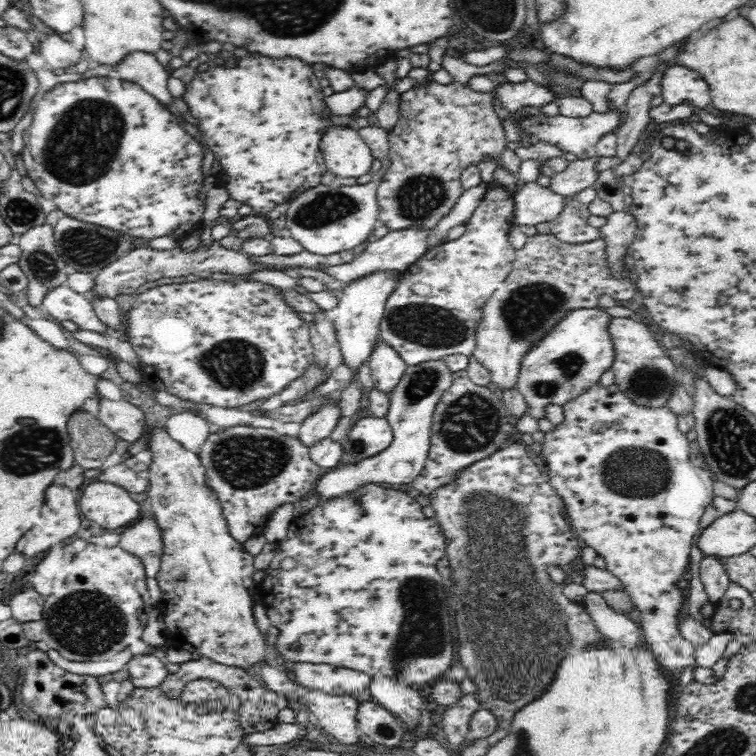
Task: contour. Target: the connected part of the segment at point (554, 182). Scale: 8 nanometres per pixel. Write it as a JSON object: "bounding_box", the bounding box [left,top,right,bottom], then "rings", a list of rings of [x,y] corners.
{"bounding_box":[547,158,598,196],"rings":[[[588,158],[588,160],[573,160],[567,165],[567,168],[551,177],[547,188],[551,188],[556,194],[569,196],[577,194],[588,186],[593,186],[593,182],[598,174],[595,174],[594,165],[597,160]]]}

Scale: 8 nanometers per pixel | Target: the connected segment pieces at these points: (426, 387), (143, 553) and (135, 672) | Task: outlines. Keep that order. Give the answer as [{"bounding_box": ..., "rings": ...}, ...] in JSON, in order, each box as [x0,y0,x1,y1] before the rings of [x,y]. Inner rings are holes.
[{"bounding_box":[295,359,452,506],"rings":[[[443,359],[421,362],[419,365],[408,365],[404,374],[400,377],[398,384],[394,386],[394,390],[389,394],[390,403],[388,410],[385,414],[385,419],[389,422],[393,432],[393,439],[390,446],[387,446],[384,450],[381,450],[374,456],[369,456],[353,463],[340,463],[334,468],[322,471],[321,475],[314,481],[313,487],[307,494],[300,498],[295,506],[299,505],[299,502],[306,500],[308,496],[316,496],[319,503],[326,500],[334,500],[334,498],[344,498],[344,496],[350,496],[352,492],[368,486],[368,484],[393,484],[401,485],[412,482],[417,474],[424,468],[428,453],[431,447],[431,420],[432,413],[436,408],[442,394],[448,390],[448,386],[452,384],[452,371],[444,364]]]},{"bounding_box":[119,514,164,576],"rings":[[[141,514],[134,523],[122,529],[119,546],[140,558],[148,576],[158,574],[160,558],[164,552],[164,538],[154,516]]]},{"bounding_box":[125,647,168,688],"rings":[[[139,647],[126,662],[125,670],[134,688],[159,688],[168,676],[164,665],[155,654],[146,654]]]}]

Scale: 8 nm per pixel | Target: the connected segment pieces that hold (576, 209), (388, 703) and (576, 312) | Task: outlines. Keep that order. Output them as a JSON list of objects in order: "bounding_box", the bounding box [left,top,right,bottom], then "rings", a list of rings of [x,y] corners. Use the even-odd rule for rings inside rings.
[{"bounding_box":[551,198,599,243],"rings":[[[577,198],[567,201],[561,213],[551,220],[551,232],[564,242],[575,243],[582,239],[594,240],[599,238],[599,229],[590,227],[586,219],[590,216],[587,204]]]},{"bounding_box":[367,676,423,730],"rings":[[[385,676],[371,677],[367,689],[369,699],[398,716],[406,730],[416,729],[423,708],[417,689],[392,688],[392,678]]]},{"bounding_box":[516,308,614,418],"rings":[[[602,308],[574,309],[556,322],[539,341],[536,341],[520,361],[516,388],[530,405],[534,418],[545,417],[544,406],[548,403],[563,405],[574,396],[580,396],[614,360],[614,349],[608,335],[608,316]]]}]

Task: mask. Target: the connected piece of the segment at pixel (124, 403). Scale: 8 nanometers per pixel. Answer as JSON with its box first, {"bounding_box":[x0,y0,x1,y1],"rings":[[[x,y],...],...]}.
{"bounding_box":[98,397,144,443],"rings":[[[98,397],[99,419],[117,438],[123,438],[130,443],[144,434],[144,413],[136,404],[126,399],[110,400]]]}

